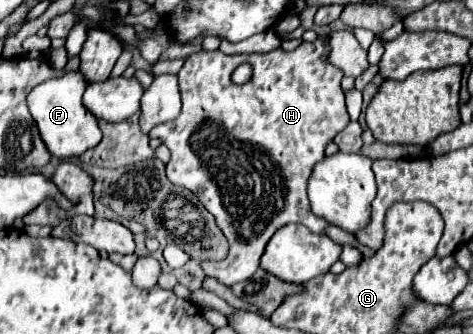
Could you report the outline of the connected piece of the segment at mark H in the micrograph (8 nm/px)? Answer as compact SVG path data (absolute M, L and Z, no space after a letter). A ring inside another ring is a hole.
M317 39L313 43L303 41L295 51L275 49L275 51L269 51L269 53L251 53L251 55L225 55L219 49L217 51L203 51L201 49L197 53L193 53L185 61L181 71L179 71L179 91L181 91L181 101L183 101L181 115L177 119L173 119L173 121L165 121L163 125L155 125L155 129L151 129L151 133L149 133L151 137L159 137L169 147L169 151L171 151L171 161L167 163L167 177L169 177L169 181L173 185L177 185L177 187L185 187L185 189L193 191L197 195L197 199L207 207L207 211L215 217L219 229L229 239L229 255L223 261L205 261L201 265L205 275L215 277L215 279L219 279L225 285L235 285L235 283L247 281L259 269L259 259L263 255L263 249L269 243L271 235L279 227L283 227L287 223L301 223L301 225L309 227L313 233L321 233L321 235L325 235L327 227L331 227L329 221L323 221L323 219L315 217L315 213L311 213L311 203L307 201L307 183L309 183L313 165L319 163L325 157L325 145L349 123L349 115L347 115L347 109L345 109L345 95L343 95L343 89L341 89L343 71L333 67L329 63L327 53L329 53L329 47L323 45L321 39ZM243 63L249 63L253 67L253 75L251 75L251 79L247 83L237 85L237 83L231 81L231 73L239 65L243 65Z

